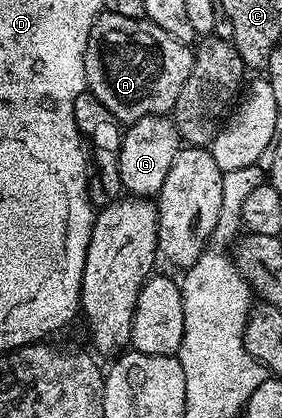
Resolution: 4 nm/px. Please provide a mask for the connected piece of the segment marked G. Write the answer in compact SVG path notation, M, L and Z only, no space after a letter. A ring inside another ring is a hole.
M153 114L129 123L125 127L120 148L118 171L123 191L135 198L153 199L161 192L161 185L168 177L168 170L184 143L170 116Z

